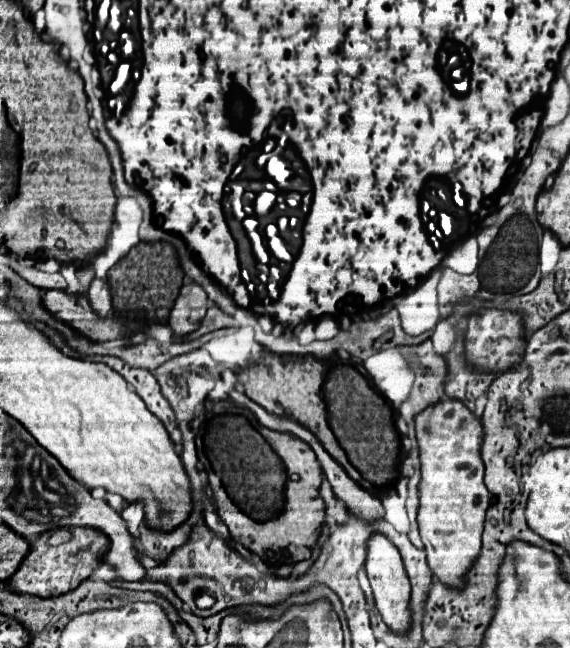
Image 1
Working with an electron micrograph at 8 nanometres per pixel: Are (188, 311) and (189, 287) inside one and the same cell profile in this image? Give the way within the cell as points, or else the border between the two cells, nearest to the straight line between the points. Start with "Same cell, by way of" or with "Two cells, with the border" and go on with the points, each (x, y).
Same cell, by way of (186, 299)

